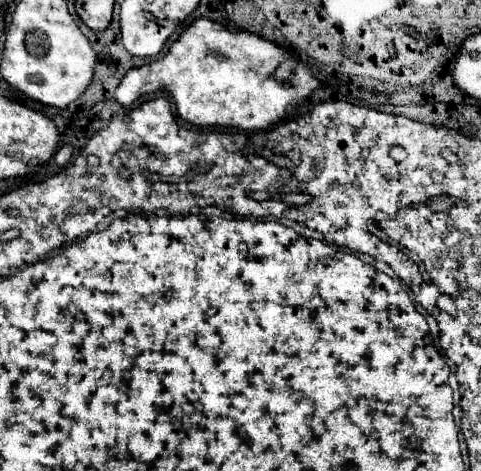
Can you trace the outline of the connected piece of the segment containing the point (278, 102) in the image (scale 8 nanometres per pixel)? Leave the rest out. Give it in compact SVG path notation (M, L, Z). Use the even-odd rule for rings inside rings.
M197 18L173 46L169 52L151 64L143 64L139 68L131 68L121 84L115 90L115 100L129 108L133 102L137 102L143 94L165 90L171 94L177 106L177 114L193 124L193 126L237 126L243 130L255 130L265 128L273 122L279 122L281 118L291 116L307 98L309 94L319 88L319 80L311 74L311 70L299 62L293 60L293 64L285 62L277 52L285 52L283 48L275 46L273 42L267 42L259 38L257 34L241 32L241 30L229 30L217 22L211 22L207 18Z

